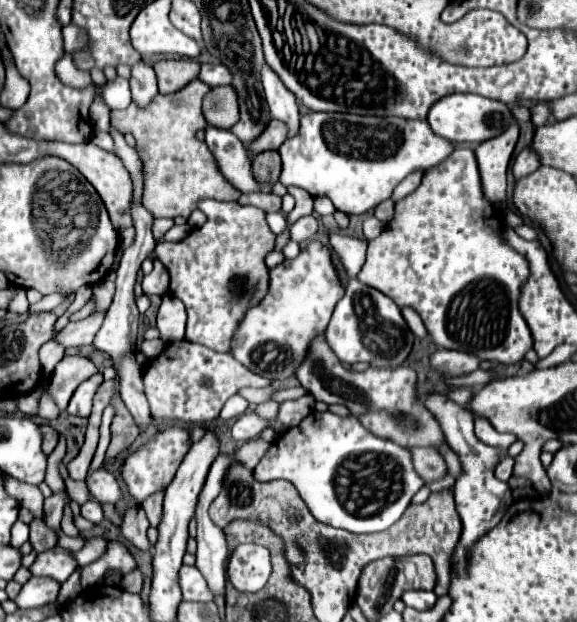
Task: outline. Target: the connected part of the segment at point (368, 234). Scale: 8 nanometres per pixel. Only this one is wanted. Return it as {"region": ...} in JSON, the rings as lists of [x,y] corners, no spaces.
{"region":[[[368,215],[366,219],[364,219],[364,237],[370,241],[370,239],[374,239],[374,237],[378,237],[380,233],[382,233],[382,223],[374,217],[374,215]]]}

